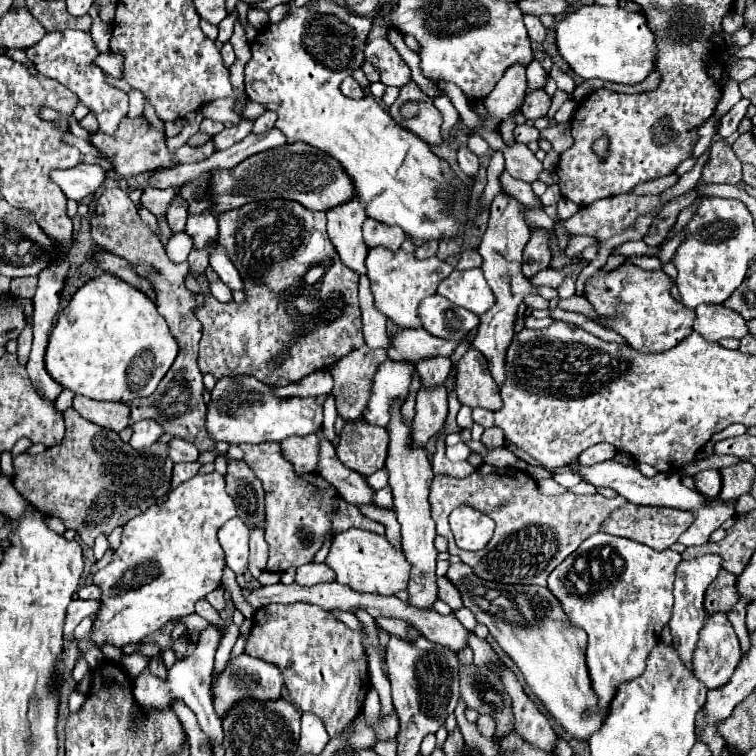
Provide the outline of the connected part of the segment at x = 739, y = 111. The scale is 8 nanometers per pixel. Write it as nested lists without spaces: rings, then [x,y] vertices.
[[[742,98],[742,100],[722,118],[722,122],[720,122],[720,136],[722,136],[722,138],[726,138],[726,136],[730,136],[732,132],[736,132],[740,120],[746,116],[748,104],[750,104],[750,100],[748,100],[748,98]]]

